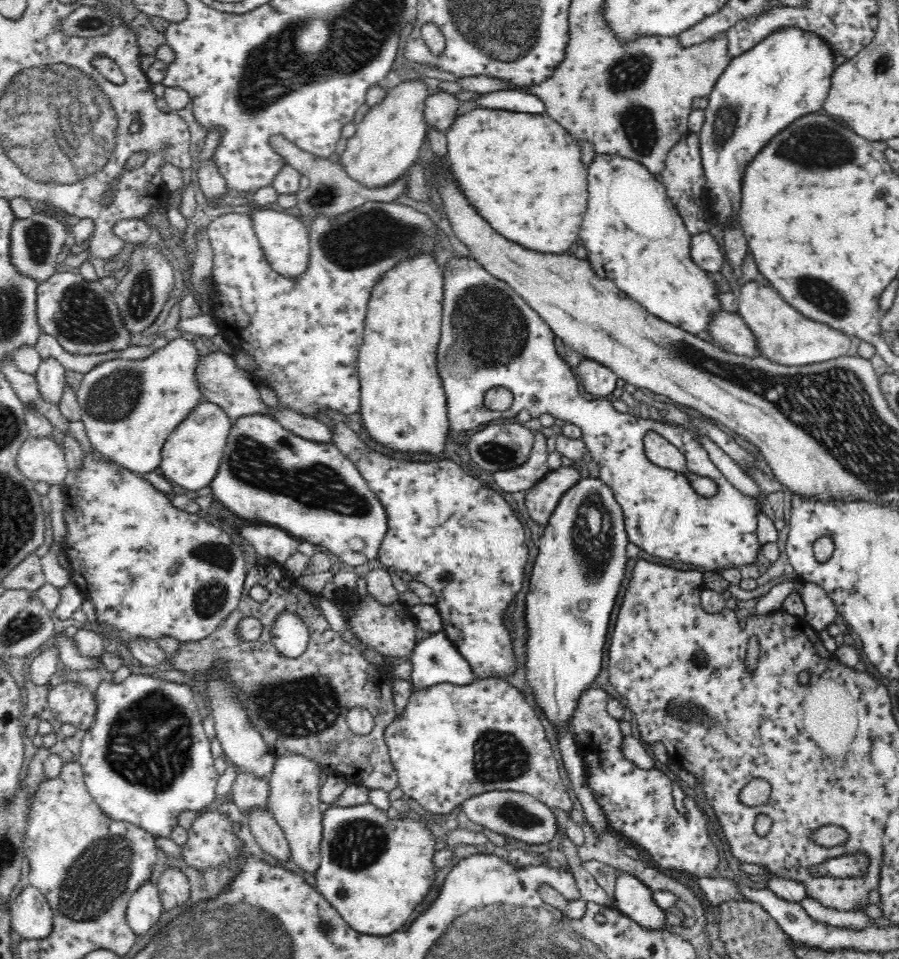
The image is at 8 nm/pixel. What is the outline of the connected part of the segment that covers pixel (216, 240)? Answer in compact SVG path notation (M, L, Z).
M366 202L362 206L350 209L348 212L338 213L333 217L326 215L318 215L309 222L309 239L310 239L310 264L308 270L304 272L304 276L300 276L298 280L290 280L283 278L272 270L270 263L265 259L262 247L257 240L256 231L254 231L254 221L252 215L244 214L244 212L222 214L218 218L214 218L207 226L207 232L210 244L213 250L213 268L210 276L211 288L211 316L218 321L218 334L224 337L232 344L235 353L245 352L254 360L256 372L252 372L253 377L263 386L272 388L278 397L278 401L287 408L292 408L308 417L314 417L323 410L329 409L338 411L338 413L346 416L358 413L360 410L360 378L357 374L358 352L363 343L364 324L366 320L366 312L369 308L369 300L372 298L372 292L376 288L376 284L380 283L382 276L386 276L390 270L394 270L398 264L404 260L412 260L420 254L427 254L436 258L444 248L442 248L442 230L438 224L424 212L405 206L404 204L387 203L387 202Z

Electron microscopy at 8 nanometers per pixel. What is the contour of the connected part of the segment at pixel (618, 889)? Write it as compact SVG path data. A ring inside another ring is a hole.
M623 873L616 882L613 895L613 909L632 918L637 924L648 929L666 929L666 914L660 910L642 882Z

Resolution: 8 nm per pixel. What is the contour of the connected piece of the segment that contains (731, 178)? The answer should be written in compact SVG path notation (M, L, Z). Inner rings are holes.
M787 29L770 34L726 66L709 94L705 121L697 132L708 211L718 230L738 226L742 182L758 154L794 120L823 108L835 57L817 36Z

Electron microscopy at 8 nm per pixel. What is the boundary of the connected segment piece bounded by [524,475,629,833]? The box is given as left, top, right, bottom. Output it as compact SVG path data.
M597 476L580 477L570 488L563 492L562 498L552 516L545 524L544 532L540 537L540 550L532 552L532 570L529 578L529 589L526 594L525 616L528 637L526 638L526 653L524 653L524 668L526 682L534 690L536 704L542 709L546 718L556 726L556 740L560 756L566 768L570 785L576 798L582 804L584 818L598 833L606 832L608 822L595 801L593 794L585 782L585 766L579 758L573 738L565 734L565 722L571 715L575 705L575 698L588 686L593 685L600 672L602 653L606 644L608 620L616 596L620 592L624 570L626 570L626 546L628 533L624 522L624 512L617 502L612 487Z

